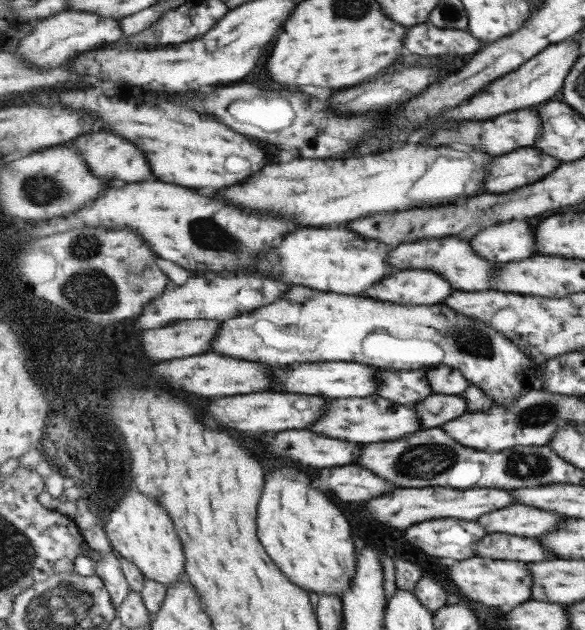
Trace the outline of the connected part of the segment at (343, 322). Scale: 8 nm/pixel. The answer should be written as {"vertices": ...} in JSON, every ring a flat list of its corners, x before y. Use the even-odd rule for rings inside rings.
{"vertices":[[317,289,314,291,316,295,313,300,293,302,283,297,239,318,225,320,215,336,215,342,211,344,211,350,241,360,259,360,271,366,333,360,357,362,357,354,365,336,373,332,387,332,397,338,419,338,437,344,439,348,443,348,443,358,433,356,431,364,458,368,469,382,492,396,497,405,512,406,525,392,532,389,530,380,537,371,535,362,510,337,482,320,457,312,443,303,391,304,386,300,375,300,371,296,349,296],[339,340,343,340,343,346,349,348,337,348]]}

